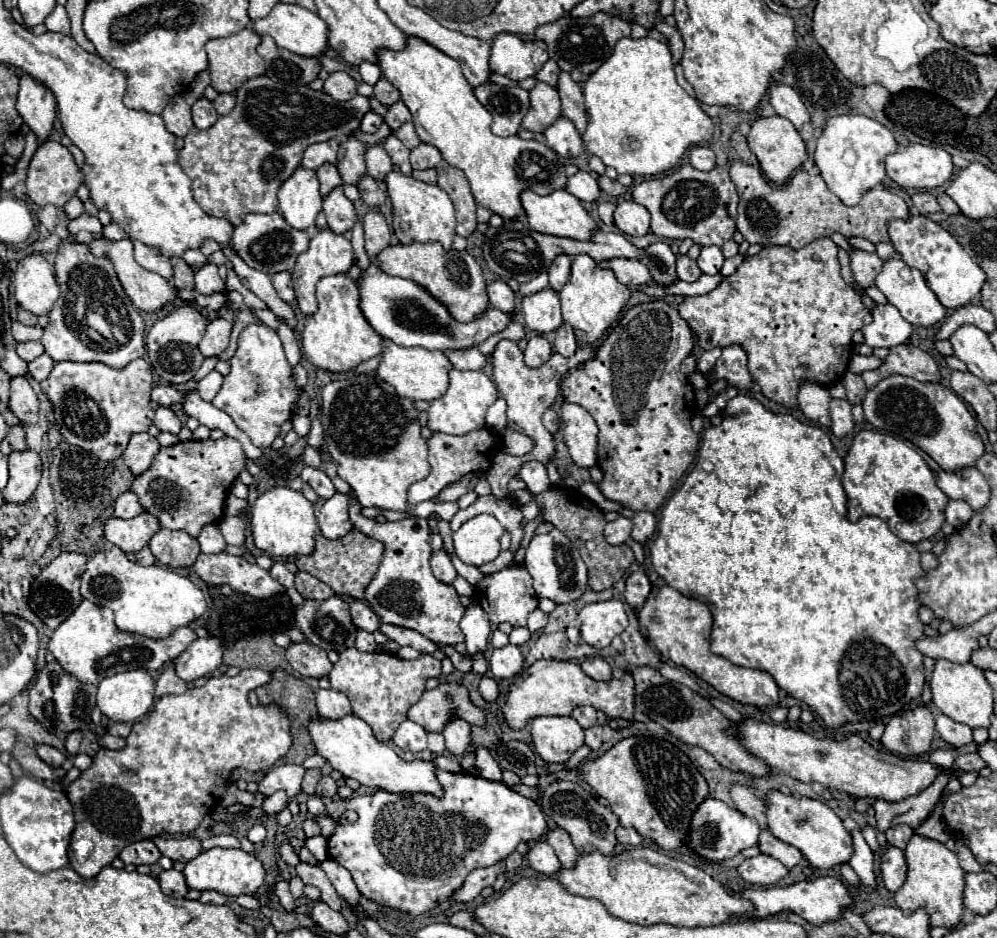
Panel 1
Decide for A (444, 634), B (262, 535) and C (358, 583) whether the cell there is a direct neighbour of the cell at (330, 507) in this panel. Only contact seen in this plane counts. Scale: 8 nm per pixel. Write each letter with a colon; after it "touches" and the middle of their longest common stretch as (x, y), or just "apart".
A: touches (348, 512)
B: touches (318, 525)
C: touches (335, 538)

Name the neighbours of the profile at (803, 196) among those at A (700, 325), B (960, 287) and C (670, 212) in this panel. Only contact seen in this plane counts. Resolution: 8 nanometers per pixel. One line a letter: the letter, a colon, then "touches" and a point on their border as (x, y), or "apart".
A: touches (793, 248)
B: touches (895, 219)
C: touches (737, 197)

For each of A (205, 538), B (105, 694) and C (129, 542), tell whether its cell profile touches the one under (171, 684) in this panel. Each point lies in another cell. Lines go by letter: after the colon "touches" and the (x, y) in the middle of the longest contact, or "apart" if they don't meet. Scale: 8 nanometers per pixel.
A: apart
B: touches (153, 690)
C: apart

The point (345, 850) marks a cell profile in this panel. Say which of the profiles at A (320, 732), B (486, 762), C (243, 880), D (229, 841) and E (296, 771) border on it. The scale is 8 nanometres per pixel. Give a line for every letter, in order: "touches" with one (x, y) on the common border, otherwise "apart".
A: touches (420, 792)
B: touches (487, 778)
C: apart
D: apart
E: apart

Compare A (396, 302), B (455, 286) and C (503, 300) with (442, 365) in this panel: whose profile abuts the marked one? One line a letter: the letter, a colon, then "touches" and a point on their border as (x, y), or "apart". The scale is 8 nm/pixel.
A: touches (414, 346)
B: apart
C: apart

